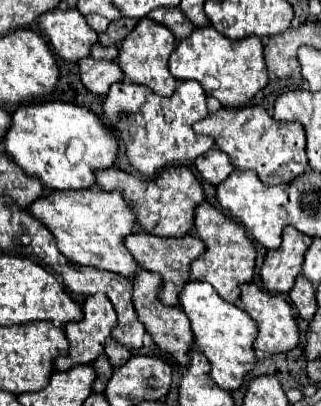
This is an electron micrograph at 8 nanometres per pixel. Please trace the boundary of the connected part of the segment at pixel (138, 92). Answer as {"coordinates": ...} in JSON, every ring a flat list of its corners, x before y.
{"coordinates":[[183,80,173,96,157,96,141,84,111,84,103,100,103,124,123,142,129,164,143,176,153,176,173,162,189,162,211,150,213,138,193,132,193,122,207,116,205,92,195,80]]}

